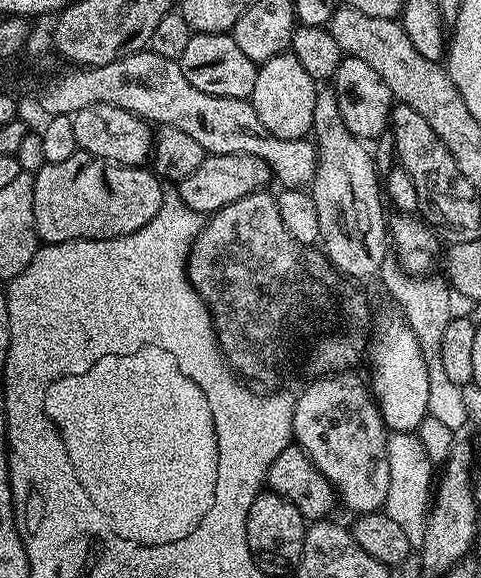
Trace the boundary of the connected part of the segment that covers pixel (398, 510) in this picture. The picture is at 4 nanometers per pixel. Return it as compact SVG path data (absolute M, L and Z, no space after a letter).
M389 434L386 440L388 453L388 495L385 497L383 512L395 520L407 535L411 548L421 548L426 530L426 518L432 499L433 476L430 477L432 465L423 443L417 434Z

